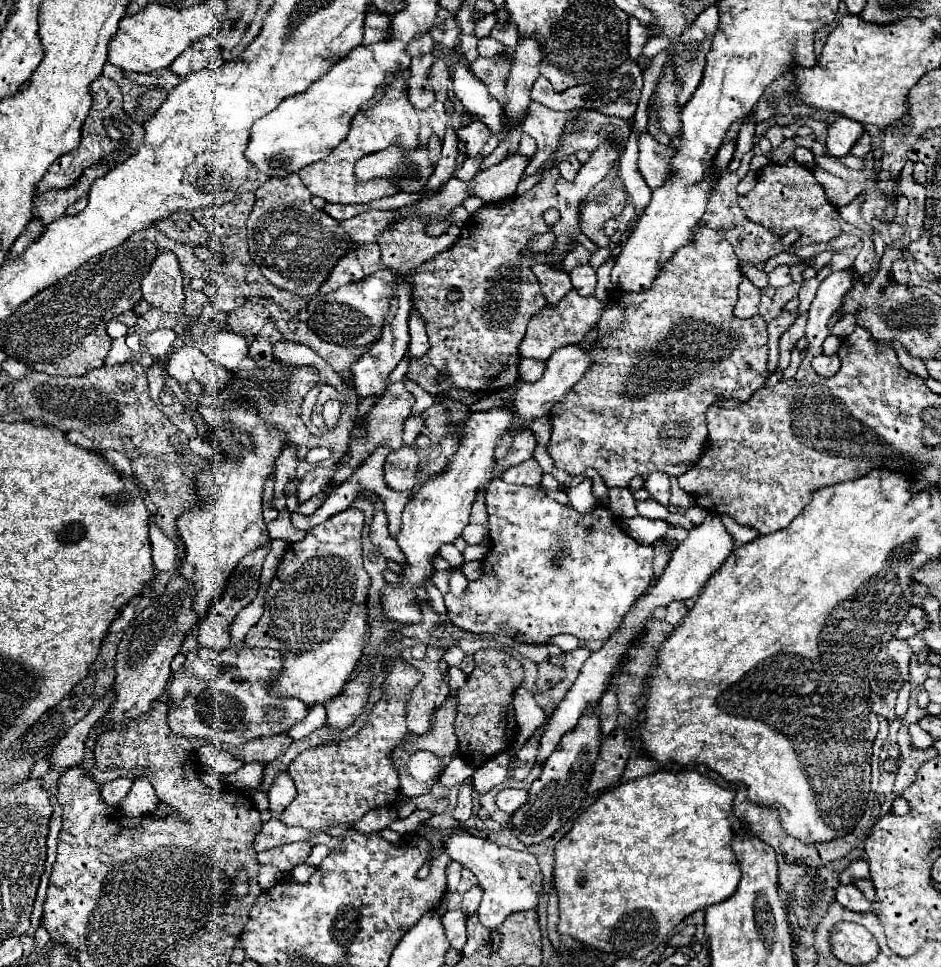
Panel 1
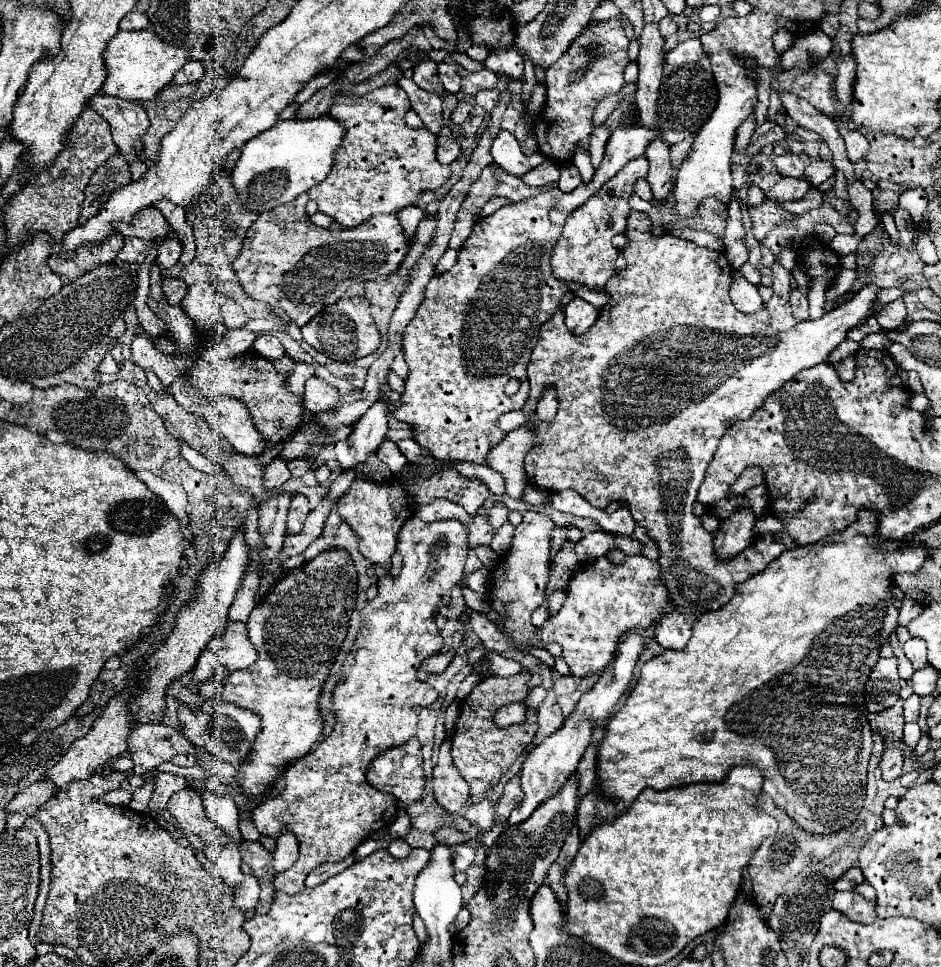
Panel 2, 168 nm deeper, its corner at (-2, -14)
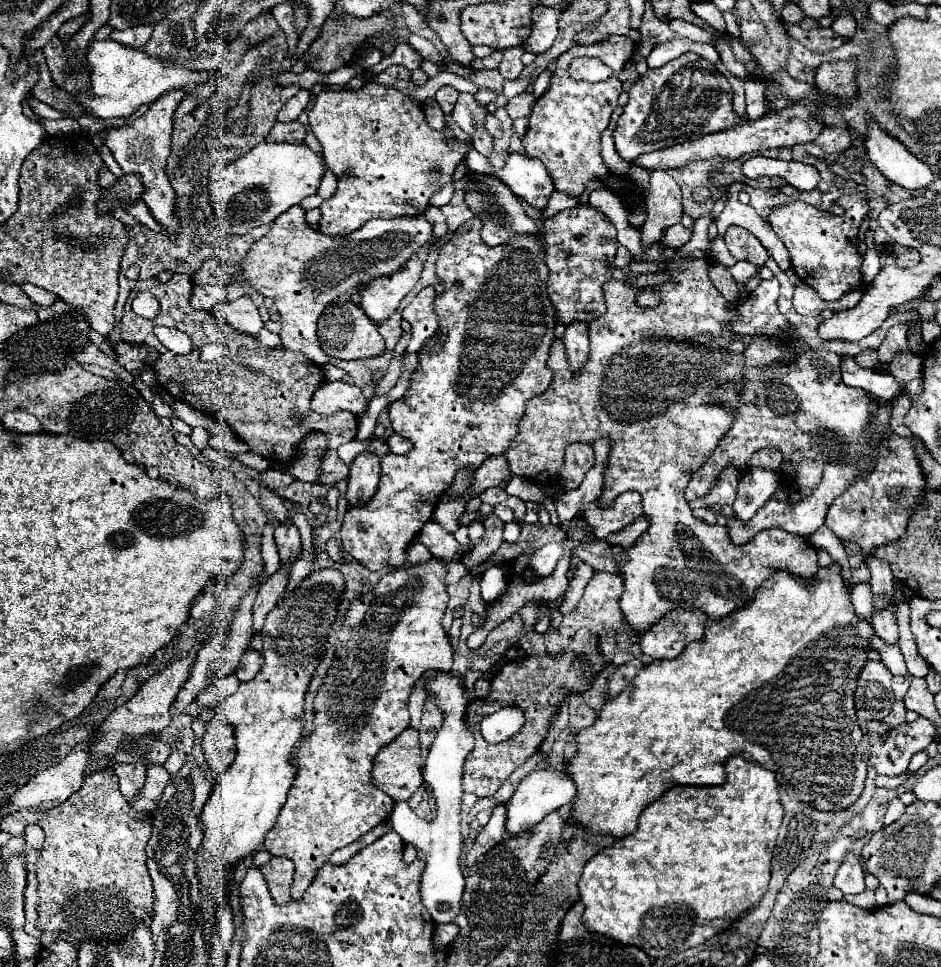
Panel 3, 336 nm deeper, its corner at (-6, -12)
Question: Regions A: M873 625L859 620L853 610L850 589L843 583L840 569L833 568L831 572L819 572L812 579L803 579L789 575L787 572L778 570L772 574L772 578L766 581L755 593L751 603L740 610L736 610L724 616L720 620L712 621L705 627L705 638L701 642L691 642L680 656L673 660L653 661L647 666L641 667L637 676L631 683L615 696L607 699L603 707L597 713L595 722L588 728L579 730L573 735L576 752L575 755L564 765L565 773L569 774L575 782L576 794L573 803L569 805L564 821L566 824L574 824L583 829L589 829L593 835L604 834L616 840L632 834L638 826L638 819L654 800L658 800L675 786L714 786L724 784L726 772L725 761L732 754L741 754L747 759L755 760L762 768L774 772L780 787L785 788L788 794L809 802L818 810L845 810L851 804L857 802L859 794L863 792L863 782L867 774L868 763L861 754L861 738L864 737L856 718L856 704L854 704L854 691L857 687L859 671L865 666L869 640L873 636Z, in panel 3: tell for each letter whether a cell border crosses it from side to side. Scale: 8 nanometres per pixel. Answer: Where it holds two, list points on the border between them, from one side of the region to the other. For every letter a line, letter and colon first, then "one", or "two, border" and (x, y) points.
A: one

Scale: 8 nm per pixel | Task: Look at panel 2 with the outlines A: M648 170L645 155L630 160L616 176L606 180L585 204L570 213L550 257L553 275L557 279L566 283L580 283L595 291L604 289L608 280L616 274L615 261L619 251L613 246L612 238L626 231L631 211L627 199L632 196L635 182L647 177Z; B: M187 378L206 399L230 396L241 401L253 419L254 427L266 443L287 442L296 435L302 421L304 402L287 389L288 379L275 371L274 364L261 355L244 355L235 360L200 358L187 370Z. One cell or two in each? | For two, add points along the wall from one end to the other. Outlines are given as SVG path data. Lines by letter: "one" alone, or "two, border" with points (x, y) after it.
A: one
B: one

